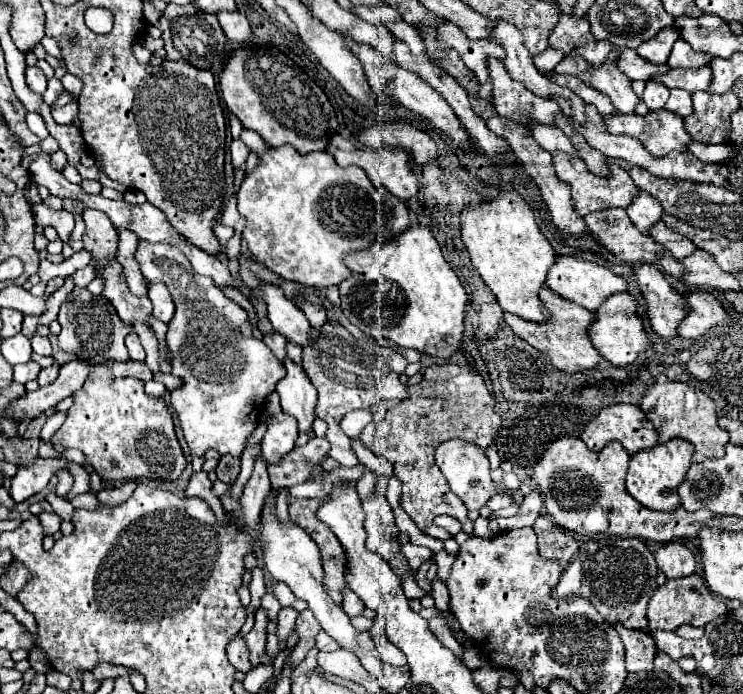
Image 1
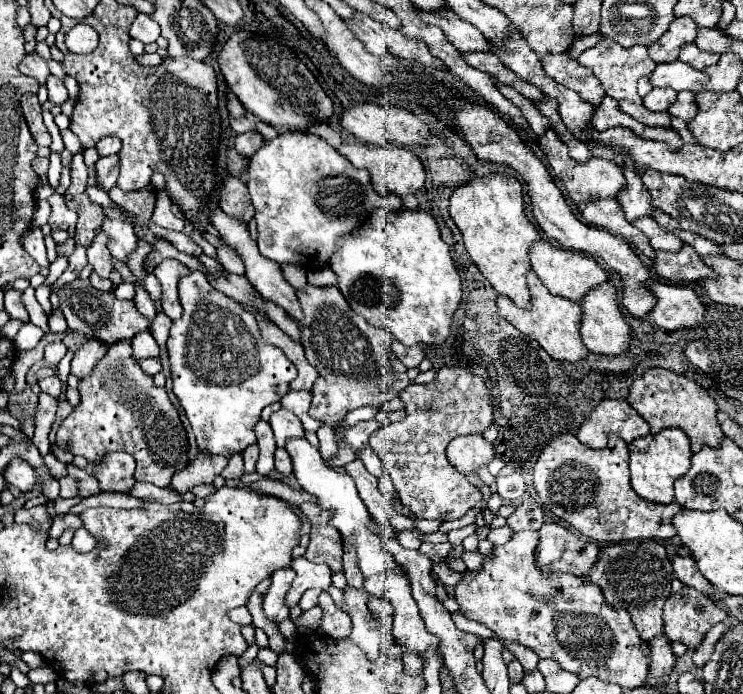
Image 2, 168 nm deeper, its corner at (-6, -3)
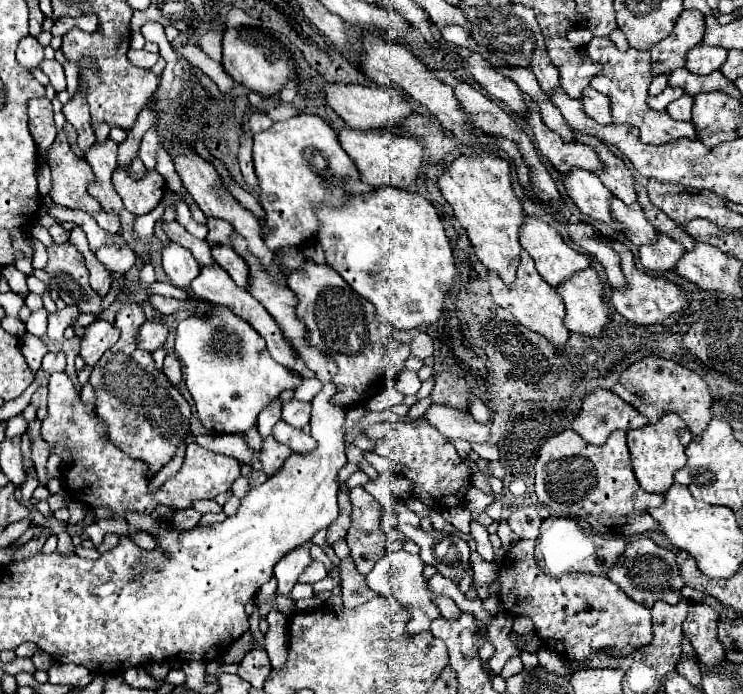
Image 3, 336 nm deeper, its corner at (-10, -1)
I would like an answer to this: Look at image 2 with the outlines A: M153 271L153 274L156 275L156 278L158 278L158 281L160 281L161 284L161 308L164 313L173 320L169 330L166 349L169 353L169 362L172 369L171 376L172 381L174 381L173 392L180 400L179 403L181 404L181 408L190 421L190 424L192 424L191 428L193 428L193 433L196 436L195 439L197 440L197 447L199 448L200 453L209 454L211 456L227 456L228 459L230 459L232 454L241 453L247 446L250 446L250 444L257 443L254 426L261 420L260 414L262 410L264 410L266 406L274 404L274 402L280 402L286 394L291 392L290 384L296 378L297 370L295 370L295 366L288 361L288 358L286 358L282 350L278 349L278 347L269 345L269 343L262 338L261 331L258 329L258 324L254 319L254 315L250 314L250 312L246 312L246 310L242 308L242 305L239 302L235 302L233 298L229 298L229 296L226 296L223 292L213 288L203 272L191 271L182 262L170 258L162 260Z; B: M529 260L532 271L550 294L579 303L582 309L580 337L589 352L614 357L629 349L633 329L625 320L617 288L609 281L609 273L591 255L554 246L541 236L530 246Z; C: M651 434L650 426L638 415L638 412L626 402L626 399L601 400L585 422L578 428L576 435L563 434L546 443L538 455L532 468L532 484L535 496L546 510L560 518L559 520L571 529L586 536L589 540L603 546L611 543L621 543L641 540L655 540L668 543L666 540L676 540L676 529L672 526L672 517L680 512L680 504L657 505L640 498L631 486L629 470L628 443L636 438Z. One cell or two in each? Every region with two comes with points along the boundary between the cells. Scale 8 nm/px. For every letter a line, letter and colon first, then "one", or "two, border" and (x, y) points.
A: two, border (191, 273), (188, 273), (177, 285), (178, 299), (182, 310), (173, 321)
B: two, border (608, 281), (595, 285), (579, 302)
C: two, border (574, 435), (589, 447), (594, 448), (603, 447), (611, 434), (619, 435), (627, 443)

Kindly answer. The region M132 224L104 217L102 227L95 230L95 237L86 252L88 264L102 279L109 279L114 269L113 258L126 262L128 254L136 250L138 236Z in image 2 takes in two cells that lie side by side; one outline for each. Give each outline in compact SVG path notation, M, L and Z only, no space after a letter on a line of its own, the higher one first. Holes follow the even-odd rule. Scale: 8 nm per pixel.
M104 217L101 228L104 234L106 234L110 255L125 263L128 254L136 250L139 240L134 233L133 225L128 224L127 221Z
M99 227L95 230L95 237L91 246L86 252L88 264L92 266L93 272L98 274L102 279L109 279L110 273L114 269L112 263L113 256L110 255L109 247L107 246L106 234Z

